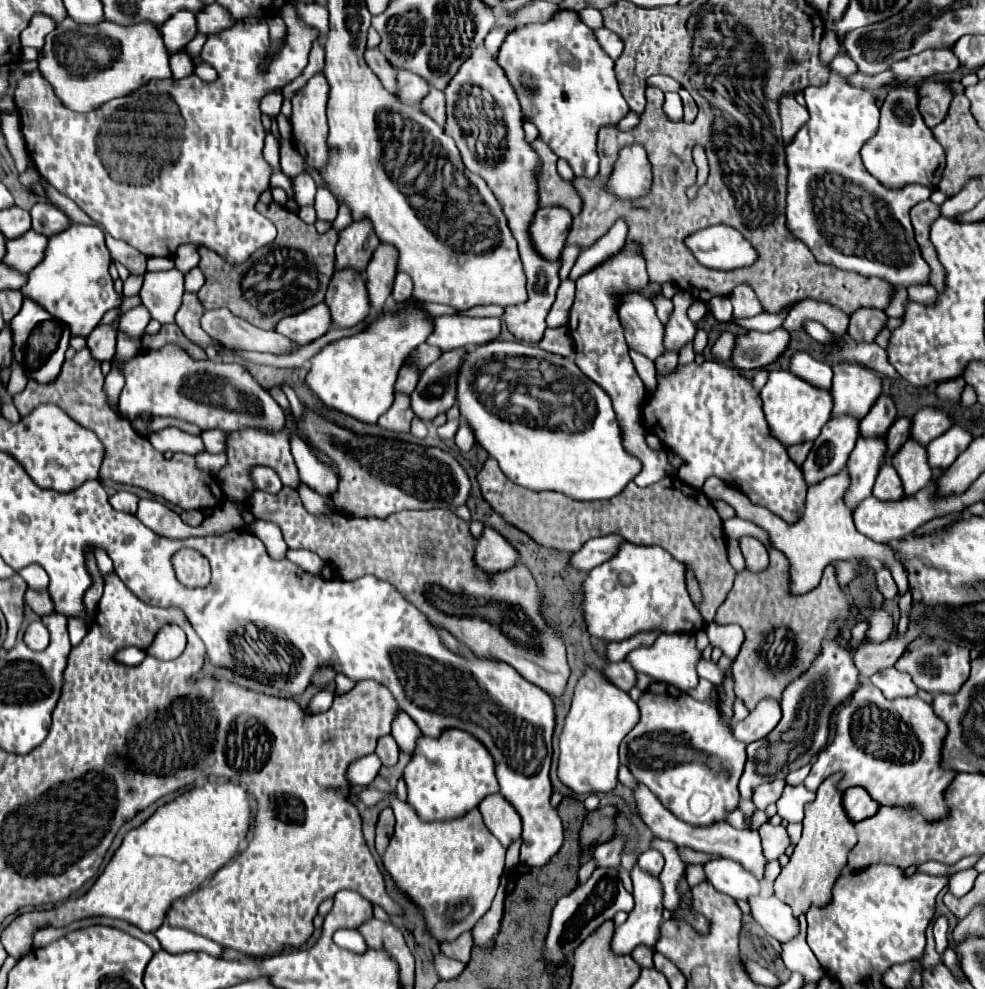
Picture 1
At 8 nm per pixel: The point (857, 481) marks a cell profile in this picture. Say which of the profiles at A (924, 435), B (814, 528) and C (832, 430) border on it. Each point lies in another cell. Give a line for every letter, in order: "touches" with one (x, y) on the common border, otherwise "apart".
A: apart
B: touches (848, 489)
C: touches (852, 450)

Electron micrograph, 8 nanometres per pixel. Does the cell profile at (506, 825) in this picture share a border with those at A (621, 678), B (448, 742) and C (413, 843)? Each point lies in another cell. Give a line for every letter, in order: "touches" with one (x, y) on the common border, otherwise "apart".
A: apart
B: touches (487, 796)
C: touches (489, 828)

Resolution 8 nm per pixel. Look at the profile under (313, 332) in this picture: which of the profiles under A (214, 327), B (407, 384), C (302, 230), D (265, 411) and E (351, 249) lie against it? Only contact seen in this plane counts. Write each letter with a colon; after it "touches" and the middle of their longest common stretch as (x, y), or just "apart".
A: touches (287, 337)
B: apart
C: touches (297, 312)
D: apart
E: apart

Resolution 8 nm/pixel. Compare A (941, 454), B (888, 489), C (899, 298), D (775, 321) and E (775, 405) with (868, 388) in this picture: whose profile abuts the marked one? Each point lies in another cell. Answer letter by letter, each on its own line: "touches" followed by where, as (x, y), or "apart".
A: apart
B: apart
C: apart
D: apart
E: touches (832, 400)

